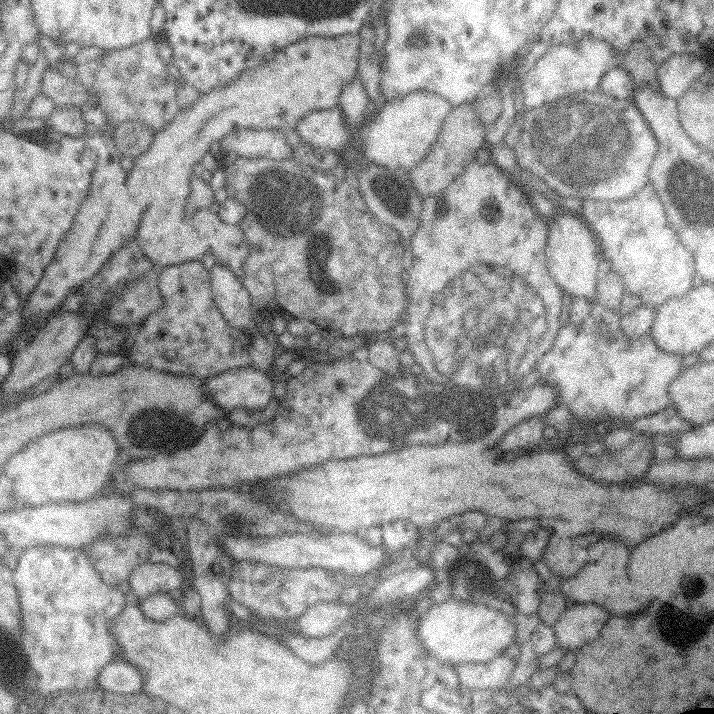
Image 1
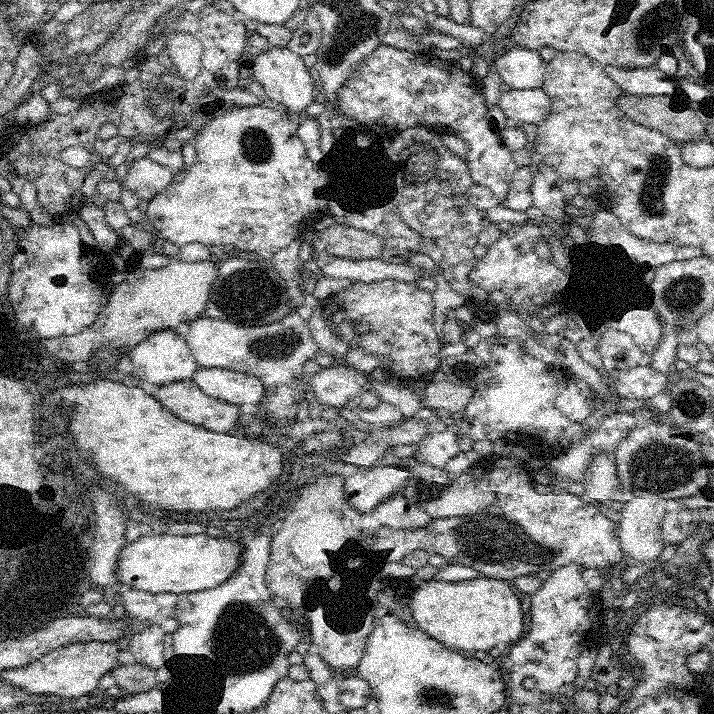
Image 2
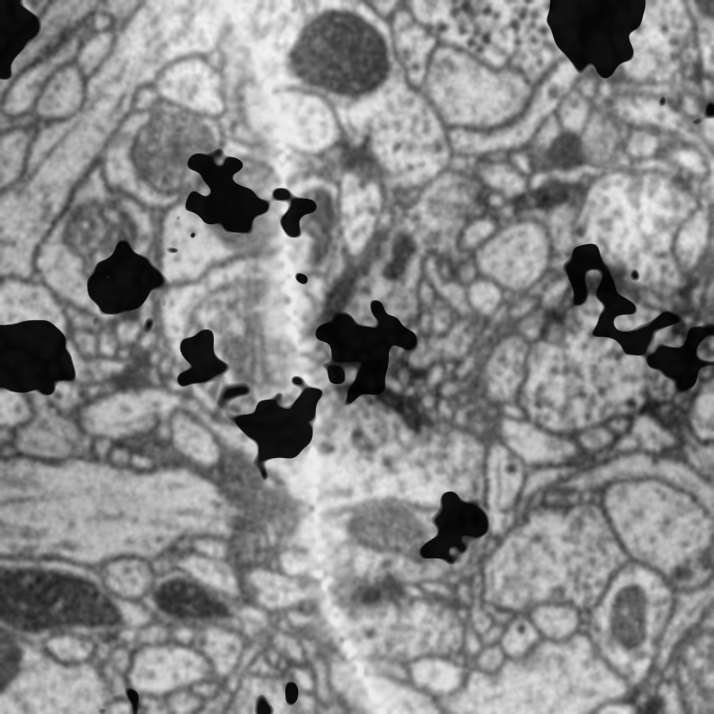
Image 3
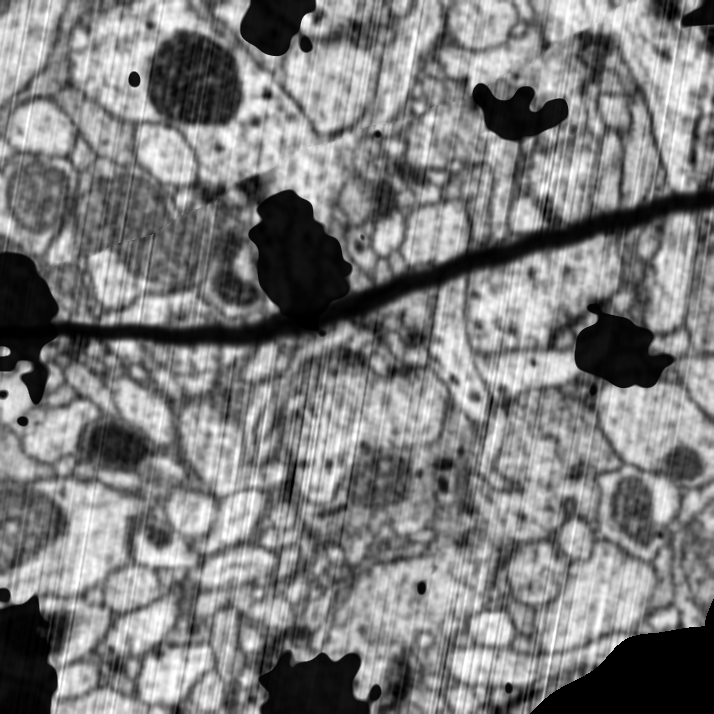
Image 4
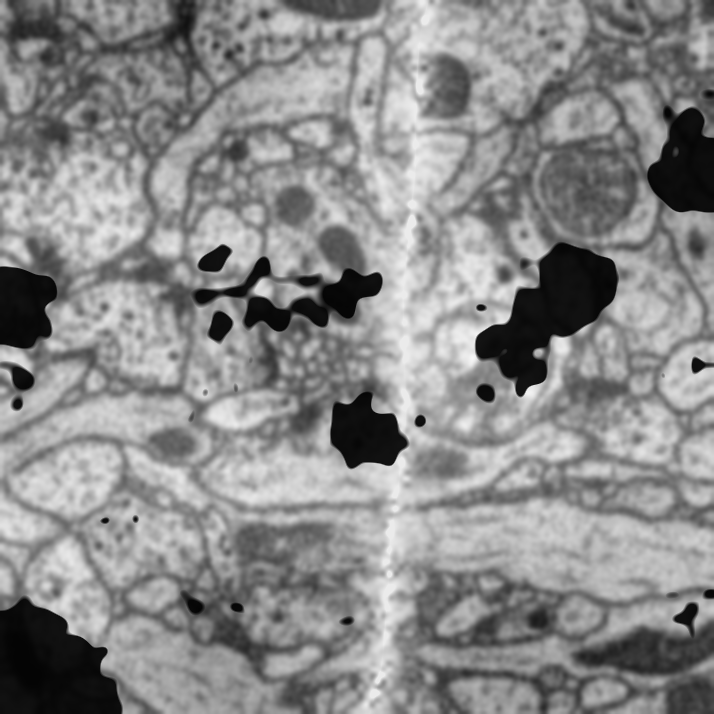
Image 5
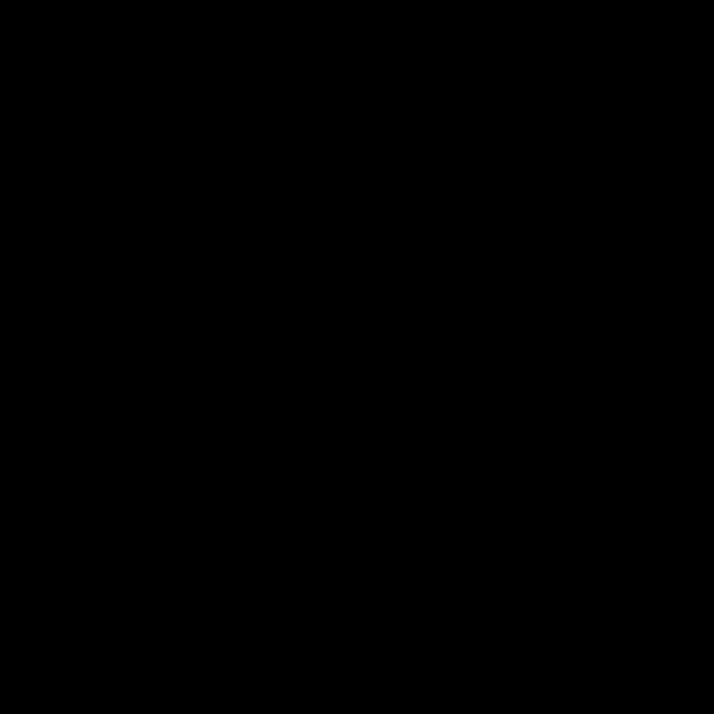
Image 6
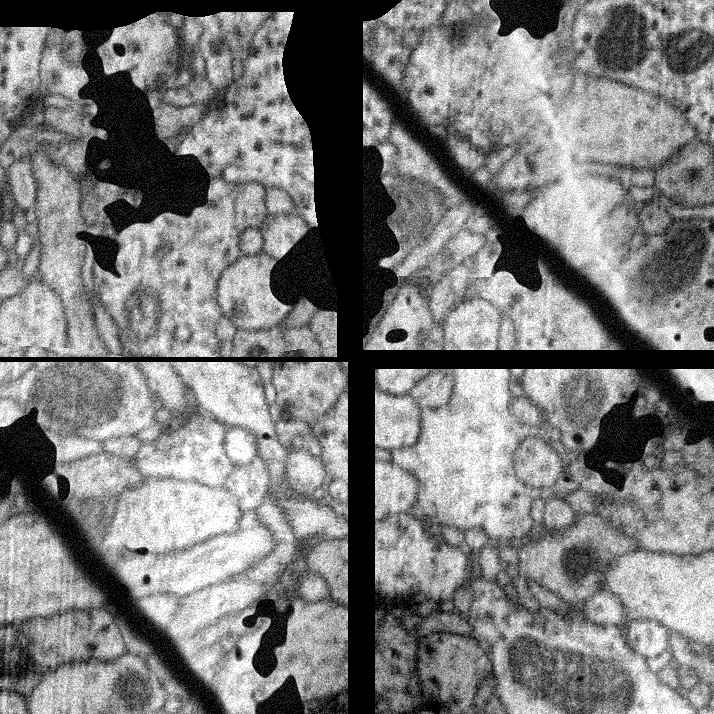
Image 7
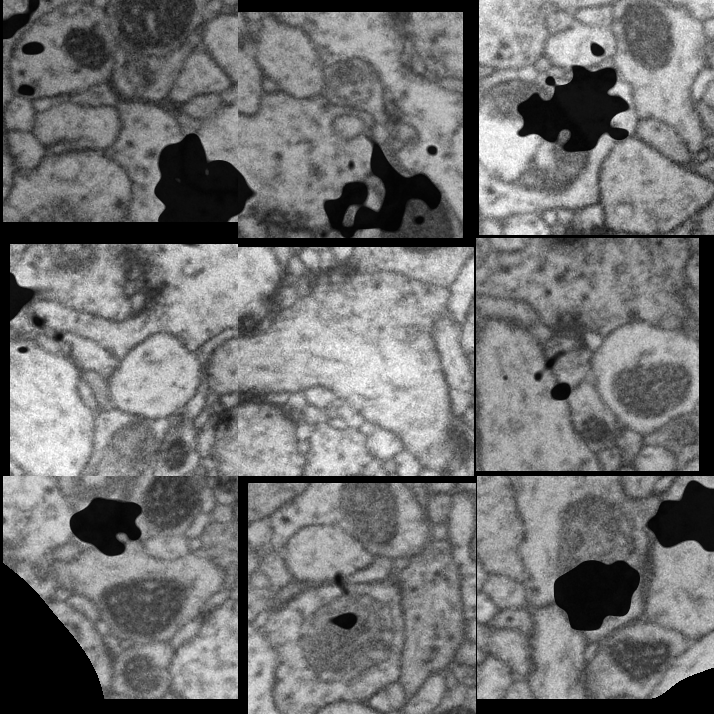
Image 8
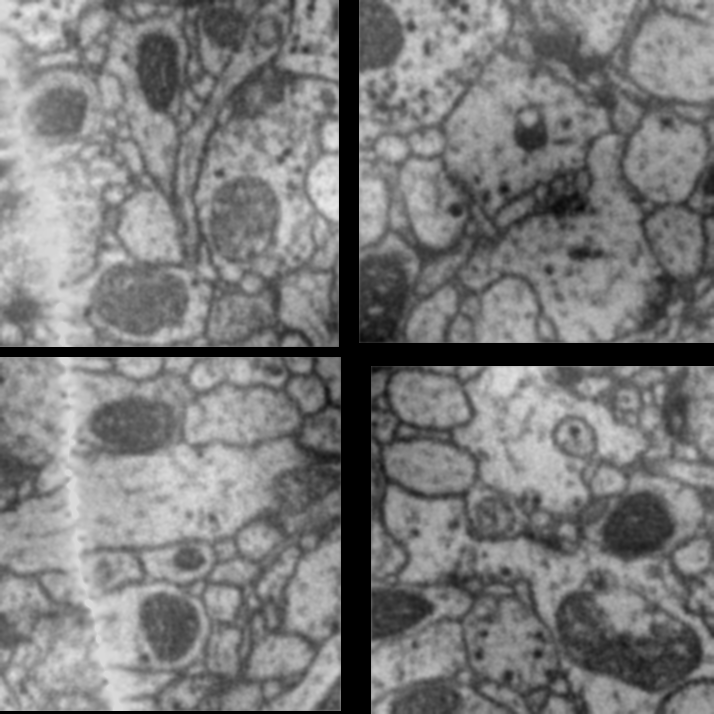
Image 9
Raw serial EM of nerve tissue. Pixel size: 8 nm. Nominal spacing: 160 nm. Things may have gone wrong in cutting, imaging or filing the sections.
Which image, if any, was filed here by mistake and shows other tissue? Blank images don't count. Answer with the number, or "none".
2

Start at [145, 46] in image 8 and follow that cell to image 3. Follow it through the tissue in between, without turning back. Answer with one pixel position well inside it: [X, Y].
[183, 19]

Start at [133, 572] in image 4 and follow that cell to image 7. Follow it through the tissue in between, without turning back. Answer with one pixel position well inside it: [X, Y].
[457, 679]

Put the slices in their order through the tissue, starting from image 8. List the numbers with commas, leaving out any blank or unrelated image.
8, 9, 7, 1, 5, 3, 4

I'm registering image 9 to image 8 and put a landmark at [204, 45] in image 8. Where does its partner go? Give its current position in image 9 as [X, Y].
[419, 372]

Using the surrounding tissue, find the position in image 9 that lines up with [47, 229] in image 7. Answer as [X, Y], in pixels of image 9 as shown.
[142, 133]

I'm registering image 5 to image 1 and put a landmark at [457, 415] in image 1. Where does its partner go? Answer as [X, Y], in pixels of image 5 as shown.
[447, 457]

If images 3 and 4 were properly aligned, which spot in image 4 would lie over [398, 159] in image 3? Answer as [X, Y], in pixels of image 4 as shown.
[306, 165]

